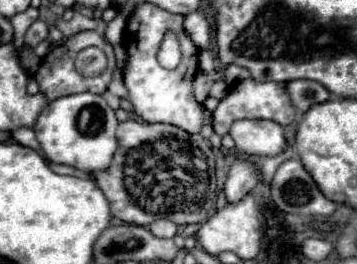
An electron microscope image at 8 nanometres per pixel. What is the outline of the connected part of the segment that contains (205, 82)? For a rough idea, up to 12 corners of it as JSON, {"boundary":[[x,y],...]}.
{"boundary":[[217,72],[199,74],[193,82],[197,102],[205,102],[211,82],[221,78]]}

